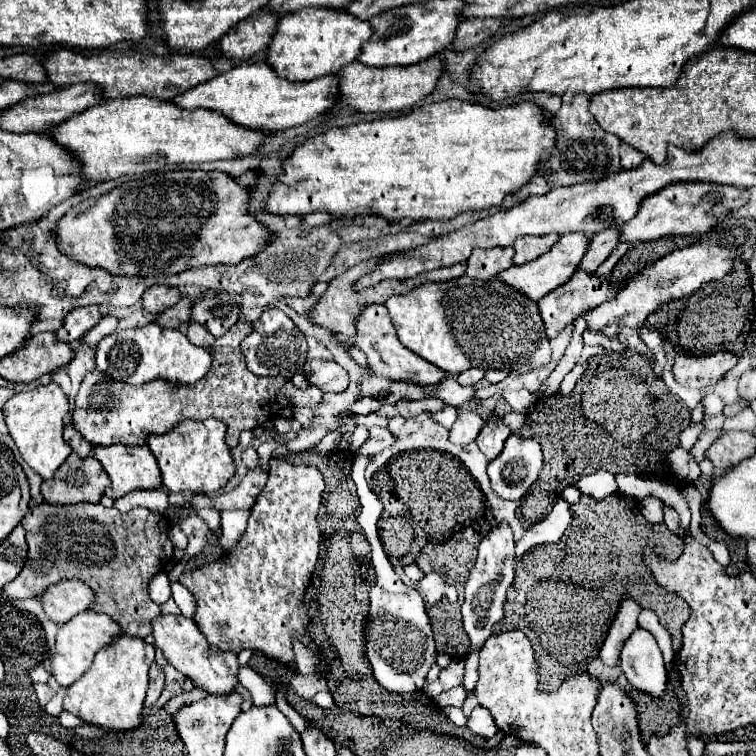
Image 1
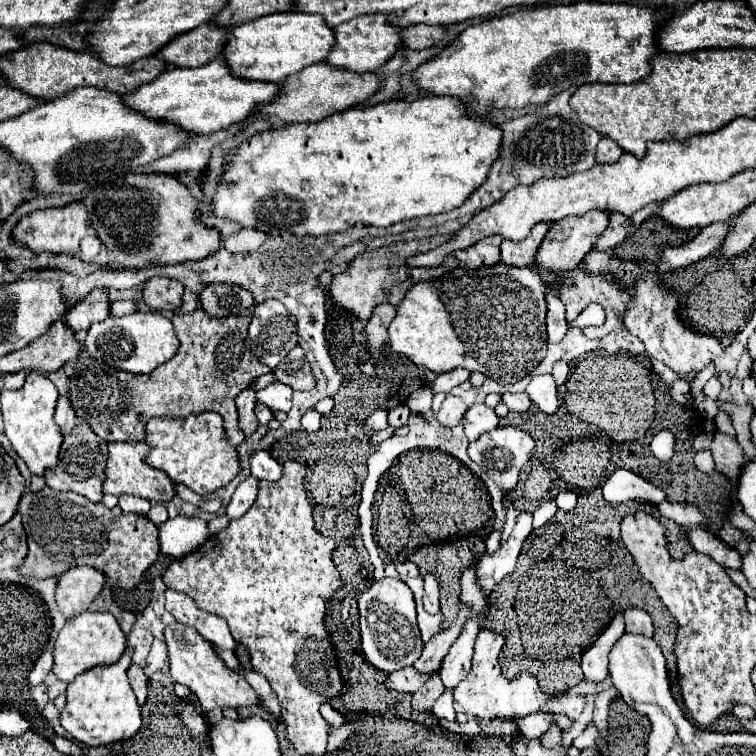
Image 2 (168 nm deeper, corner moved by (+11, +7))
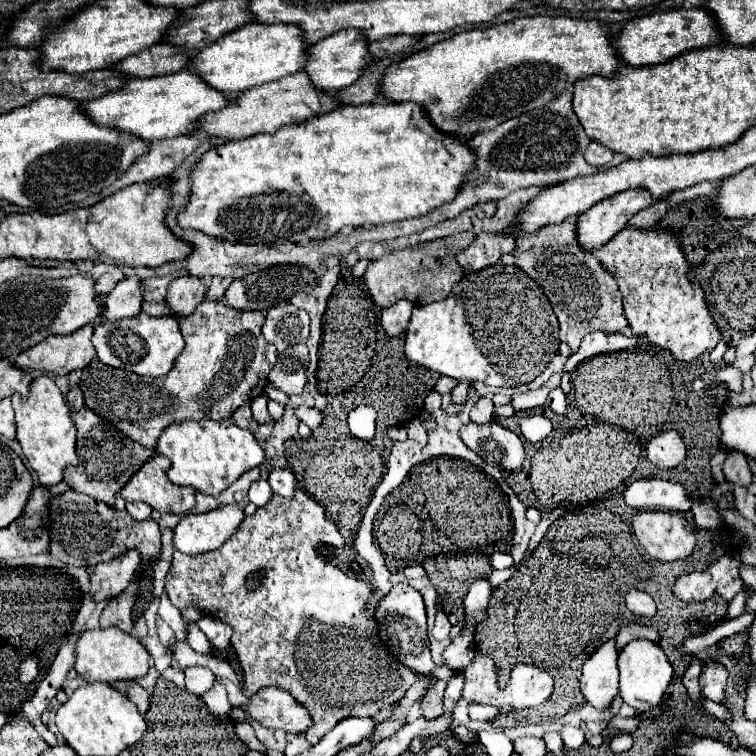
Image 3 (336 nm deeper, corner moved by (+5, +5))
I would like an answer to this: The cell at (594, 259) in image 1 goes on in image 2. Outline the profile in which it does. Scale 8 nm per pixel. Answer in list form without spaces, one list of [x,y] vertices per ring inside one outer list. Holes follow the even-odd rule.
[[[612,212],[610,224],[608,224],[608,228],[604,230],[604,234],[598,238],[594,250],[610,250],[610,248],[614,248],[616,244],[620,244],[620,242],[626,238],[626,234],[630,232],[630,228],[632,228],[630,216]]]

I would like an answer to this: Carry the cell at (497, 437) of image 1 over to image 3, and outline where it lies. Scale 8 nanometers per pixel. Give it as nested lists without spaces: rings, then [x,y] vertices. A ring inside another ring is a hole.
[[[480,398],[470,410],[470,422],[478,424],[478,426],[490,424],[492,418],[494,418],[494,404],[488,398]]]

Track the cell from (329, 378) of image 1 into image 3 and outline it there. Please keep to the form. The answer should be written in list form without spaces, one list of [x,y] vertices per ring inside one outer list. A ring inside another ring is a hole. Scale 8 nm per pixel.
[[[296,344],[278,354],[276,366],[270,370],[270,384],[286,394],[302,394],[306,386],[306,364],[310,364],[306,344]]]

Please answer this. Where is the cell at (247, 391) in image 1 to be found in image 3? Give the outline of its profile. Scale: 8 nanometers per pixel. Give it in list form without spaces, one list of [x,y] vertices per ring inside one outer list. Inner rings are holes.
[[[204,300],[190,316],[180,318],[186,340],[170,374],[144,378],[126,370],[90,362],[80,376],[84,402],[102,420],[112,422],[118,432],[154,450],[156,440],[168,424],[182,420],[222,420],[244,402],[260,396],[268,384],[268,372],[276,364],[276,348],[262,336],[262,312],[246,312]]]

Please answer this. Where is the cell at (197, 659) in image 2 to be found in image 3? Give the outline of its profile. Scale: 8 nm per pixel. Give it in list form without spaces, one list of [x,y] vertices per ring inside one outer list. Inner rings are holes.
[[[274,686],[262,688],[258,694],[254,694],[252,698],[248,698],[248,706],[244,710],[246,710],[248,716],[252,716],[256,722],[260,722],[266,728],[282,728],[286,732],[298,732],[298,734],[302,734],[312,724],[308,710],[302,708],[302,704],[298,704],[286,690],[274,688]]]

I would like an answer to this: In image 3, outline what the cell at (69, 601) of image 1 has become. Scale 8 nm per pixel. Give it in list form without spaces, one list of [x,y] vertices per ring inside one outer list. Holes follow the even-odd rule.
[[[126,552],[116,560],[110,560],[106,564],[96,564],[90,568],[90,594],[92,600],[104,602],[112,596],[118,596],[134,576],[138,568],[140,556],[138,552]]]

